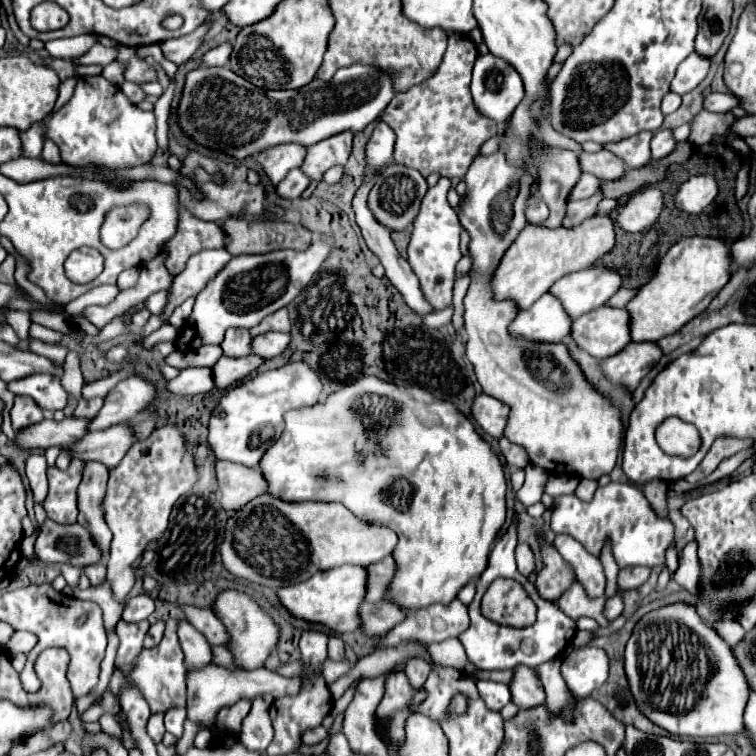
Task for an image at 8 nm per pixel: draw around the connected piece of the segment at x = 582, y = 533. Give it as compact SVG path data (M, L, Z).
M608 483L598 487L592 501L582 501L576 495L556 497L552 509L552 531L574 537L592 555L600 555L604 539L610 537L612 553L620 569L636 565L664 565L664 551L674 539L674 525L656 515L642 489L628 483Z

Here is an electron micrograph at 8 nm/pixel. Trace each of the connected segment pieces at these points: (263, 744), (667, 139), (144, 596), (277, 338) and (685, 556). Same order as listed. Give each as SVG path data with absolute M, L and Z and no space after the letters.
M256 697L252 701L252 711L248 713L248 717L242 723L242 731L240 731L240 741L250 749L250 751L260 751L264 753L266 747L272 743L274 739L274 731L272 731L272 721L268 715L268 705L264 703L262 697Z
M660 129L652 137L652 159L664 159L676 149L676 139L672 129Z
M140 593L128 601L122 615L124 615L124 621L138 623L138 621L148 619L152 611L154 611L154 599L148 593Z
M270 331L264 335L254 337L252 341L252 351L256 355L262 355L264 359L272 359L276 355L282 355L286 351L286 347L290 345L290 335L288 333L280 333L280 331Z
M690 541L680 551L678 569L672 575L672 579L680 587L686 587L692 593L696 593L696 589L698 589L698 577L700 577L700 567L698 567L698 555L696 555L696 551L698 551L698 543L696 541Z

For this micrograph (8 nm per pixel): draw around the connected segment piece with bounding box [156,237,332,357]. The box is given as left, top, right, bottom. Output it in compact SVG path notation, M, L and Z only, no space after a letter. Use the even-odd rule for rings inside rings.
M316 237L306 251L272 251L264 255L232 257L220 273L196 295L192 315L184 323L174 341L158 343L156 351L162 357L170 353L196 351L202 345L220 345L228 327L254 327L266 315L286 307L310 283L312 275L320 269L332 247L330 237Z

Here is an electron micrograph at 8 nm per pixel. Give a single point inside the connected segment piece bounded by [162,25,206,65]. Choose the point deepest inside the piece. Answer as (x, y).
(179, 50)

